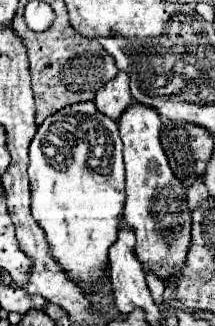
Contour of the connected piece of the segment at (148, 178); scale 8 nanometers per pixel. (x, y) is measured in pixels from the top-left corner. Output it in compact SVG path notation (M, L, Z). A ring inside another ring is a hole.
M132 102L118 120L124 142L126 164L126 206L124 222L136 234L136 256L162 280L174 276L184 266L190 244L190 210L180 180L172 174L160 144L160 116L150 106Z

